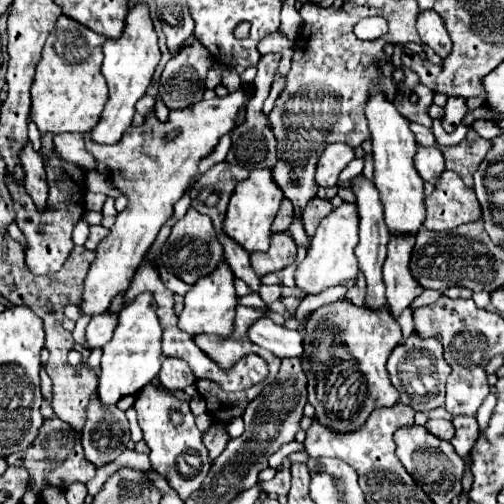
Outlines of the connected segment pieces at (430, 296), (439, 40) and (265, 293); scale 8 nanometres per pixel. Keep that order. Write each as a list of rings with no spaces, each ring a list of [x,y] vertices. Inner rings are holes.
[[[424,290],[423,293],[412,302],[412,310],[414,311],[419,307],[434,303],[442,294],[443,293],[441,291],[437,290]]]
[[[435,9],[419,11],[417,31],[419,31],[421,41],[429,45],[439,57],[447,57],[451,53],[451,39],[445,29],[445,21]]]
[[[261,285],[259,295],[265,301],[265,305],[273,305],[281,297],[281,287],[279,285]]]

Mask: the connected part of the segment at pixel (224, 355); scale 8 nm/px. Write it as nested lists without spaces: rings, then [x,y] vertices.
[[[239,305],[235,323],[233,323],[233,333],[229,337],[201,333],[201,335],[195,335],[193,341],[197,343],[197,347],[201,351],[205,351],[211,359],[215,359],[219,363],[219,367],[229,369],[233,365],[233,361],[237,361],[239,357],[243,357],[247,353],[265,355],[265,349],[261,349],[259,345],[255,345],[247,339],[247,327],[259,317],[263,317],[261,311]]]

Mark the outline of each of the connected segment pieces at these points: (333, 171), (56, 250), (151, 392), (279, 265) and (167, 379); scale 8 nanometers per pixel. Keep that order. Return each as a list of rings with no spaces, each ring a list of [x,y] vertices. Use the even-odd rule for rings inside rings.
[[[335,143],[335,145],[327,145],[323,155],[319,157],[317,163],[317,175],[315,181],[319,187],[331,187],[337,185],[337,175],[341,173],[341,169],[355,159],[353,149],[343,145],[343,143]]]
[[[55,149],[51,153],[51,157],[45,159],[45,171],[47,171],[47,183],[49,183],[49,199],[47,199],[45,209],[35,207],[35,203],[29,197],[29,193],[25,191],[25,187],[21,187],[11,173],[5,173],[5,185],[7,185],[7,189],[13,197],[13,205],[15,205],[15,215],[17,215],[15,223],[19,225],[19,229],[23,231],[23,235],[27,239],[25,263],[27,263],[29,271],[35,275],[57,273],[63,267],[63,263],[67,261],[69,251],[75,247],[71,231],[85,213],[83,197],[87,193],[85,169],[81,169],[79,165],[69,165]]]
[[[147,385],[147,387],[143,387],[139,391],[139,397],[135,401],[135,409],[137,409],[139,427],[143,431],[143,441],[151,449],[149,459],[151,459],[153,469],[159,475],[163,475],[169,481],[169,485],[179,493],[179,497],[185,501],[203,483],[201,479],[187,479],[187,477],[183,477],[179,473],[179,467],[177,467],[177,457],[183,451],[189,451],[189,449],[195,449],[195,447],[203,445],[203,439],[201,439],[203,435],[195,427],[195,417],[193,417],[191,409],[189,409],[189,403],[179,401],[177,397],[173,397],[169,393],[163,393],[163,391],[155,389],[153,385]]]
[[[275,233],[271,235],[269,251],[251,253],[251,267],[259,277],[263,277],[267,273],[281,271],[287,265],[291,265],[295,261],[295,255],[297,255],[297,247],[293,239],[287,233]]]
[[[163,357],[163,365],[159,371],[159,381],[167,387],[167,389],[185,389],[189,385],[195,383],[195,375],[191,373],[191,369],[187,367],[187,363],[183,359],[175,359],[175,357]]]

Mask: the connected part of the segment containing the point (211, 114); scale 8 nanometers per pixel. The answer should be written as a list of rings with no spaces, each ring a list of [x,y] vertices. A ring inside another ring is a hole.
[[[237,89],[225,97],[215,97],[211,101],[199,101],[187,109],[169,111],[169,119],[163,123],[155,113],[147,113],[143,125],[129,127],[121,141],[115,145],[101,145],[91,139],[91,131],[83,133],[85,149],[101,163],[111,169],[111,183],[129,199],[125,211],[117,213],[117,221],[111,227],[109,235],[99,243],[97,257],[91,263],[91,269],[85,279],[81,311],[87,315],[99,315],[111,303],[111,295],[129,287],[137,265],[143,261],[143,255],[149,251],[159,229],[165,225],[173,213],[173,205],[181,199],[191,179],[199,173],[199,163],[207,157],[217,145],[219,139],[233,131],[237,115],[243,103],[251,97],[247,89]],[[165,133],[175,133],[171,141],[165,141]]]

